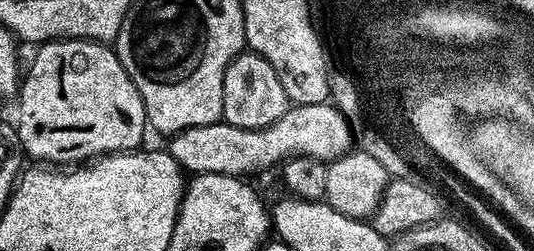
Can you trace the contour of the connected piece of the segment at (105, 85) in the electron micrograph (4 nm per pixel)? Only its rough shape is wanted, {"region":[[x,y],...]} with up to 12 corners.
{"region":[[41,43],[16,95],[21,153],[85,164],[139,149],[118,53]]}

